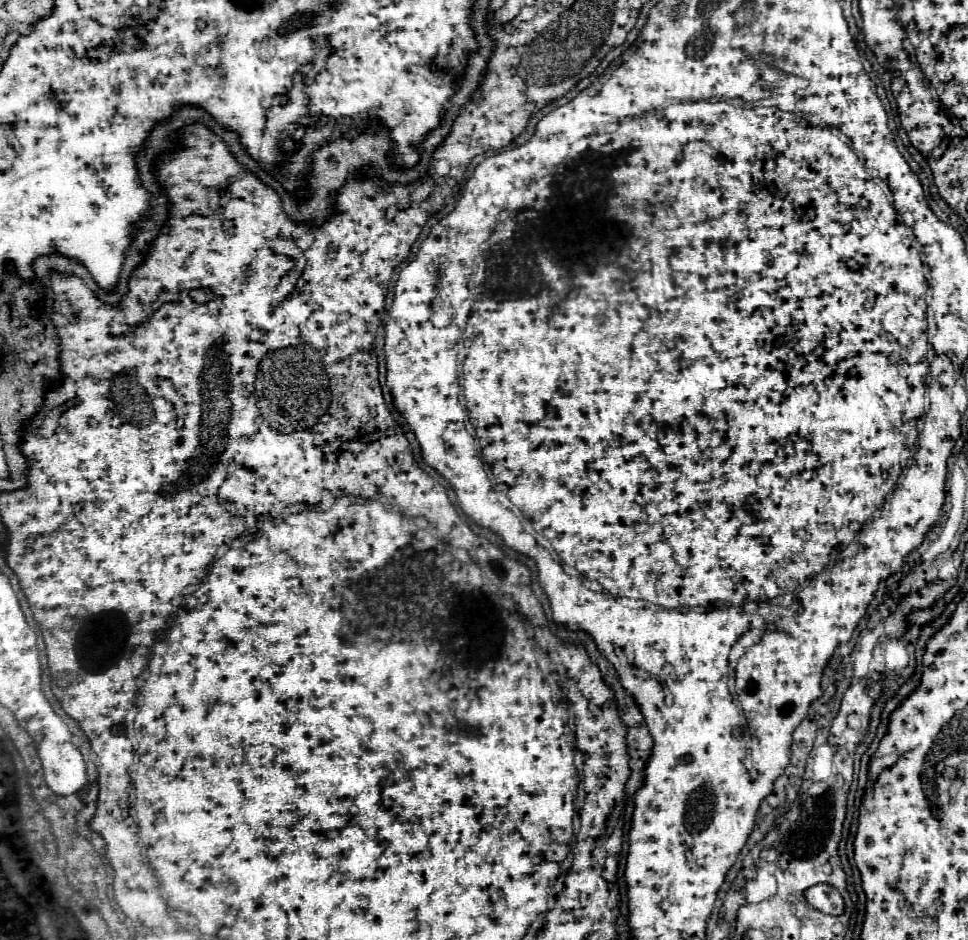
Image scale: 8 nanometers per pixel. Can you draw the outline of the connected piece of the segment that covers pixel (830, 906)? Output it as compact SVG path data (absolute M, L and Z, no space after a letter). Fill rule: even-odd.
M821 883L821 885L809 887L809 889L805 891L805 899L807 899L807 903L809 903L813 909L817 909L817 911L821 911L821 913L835 915L835 917L843 913L843 897L841 897L841 895L837 893L837 889L831 887L831 885Z

